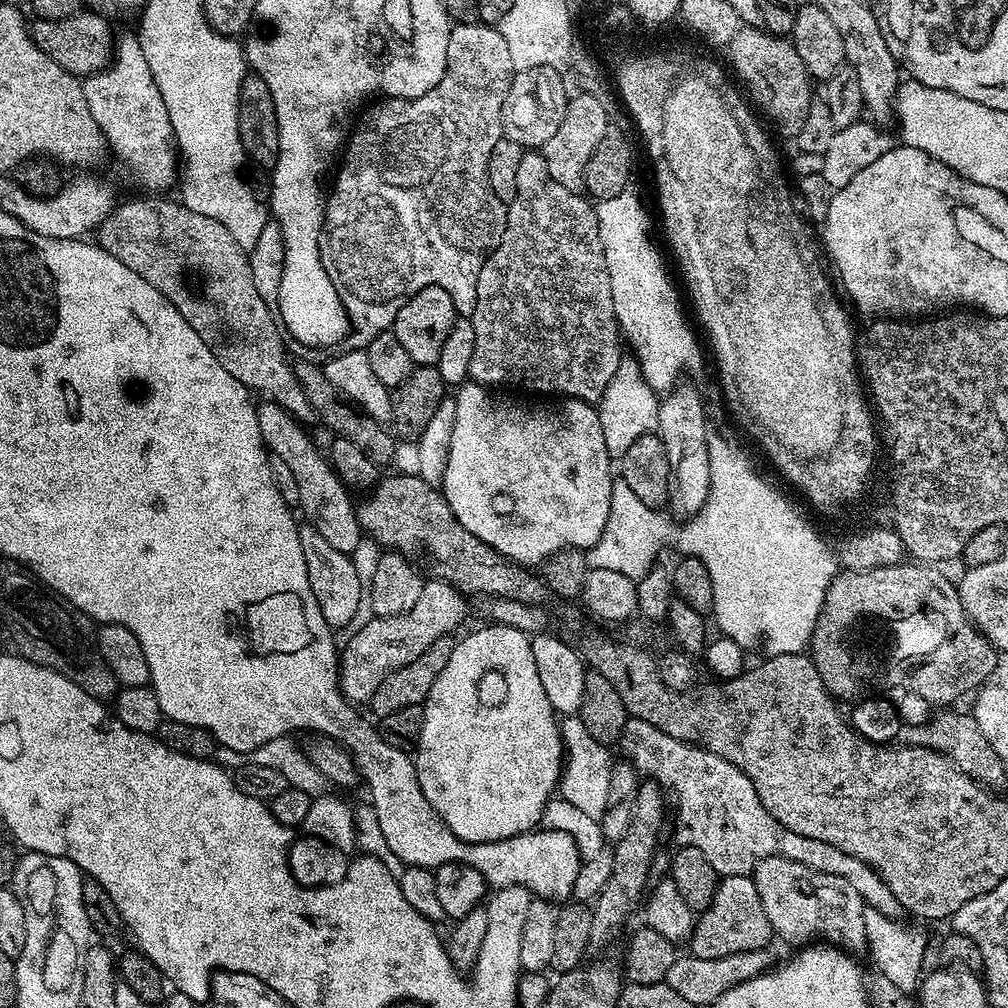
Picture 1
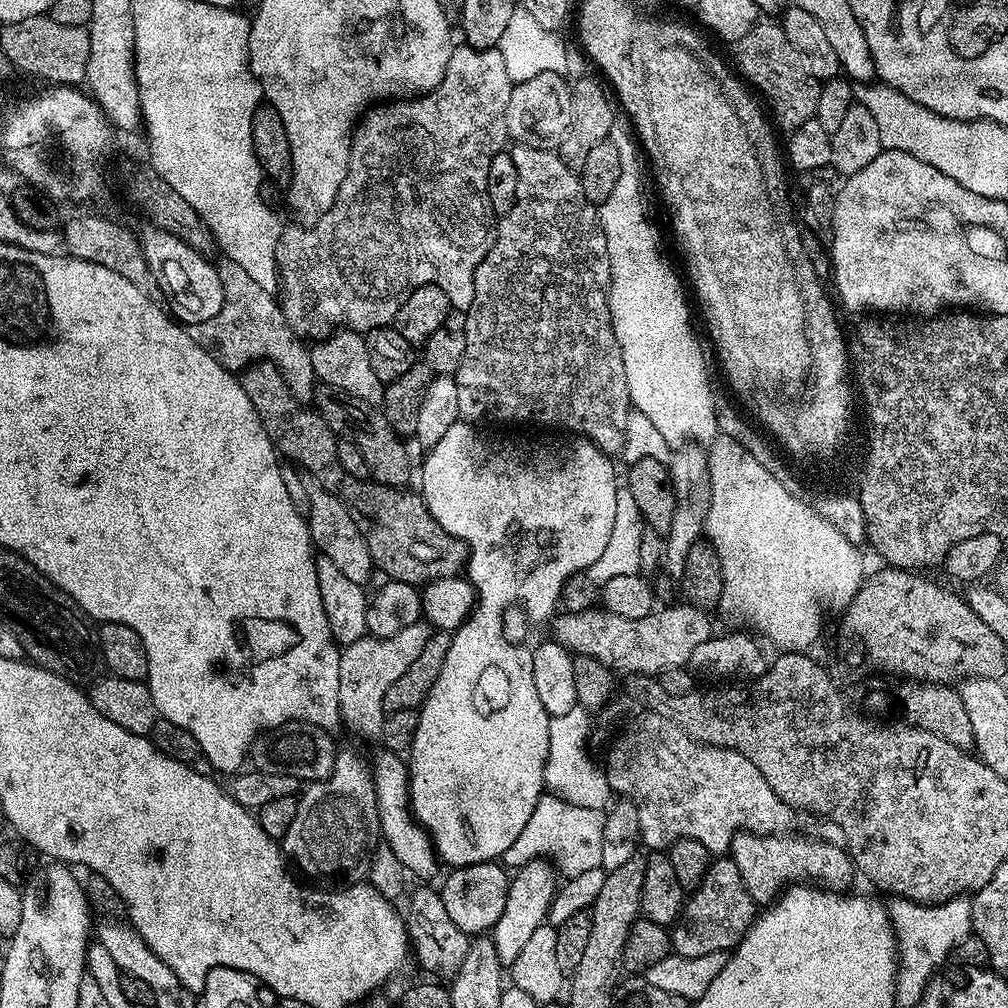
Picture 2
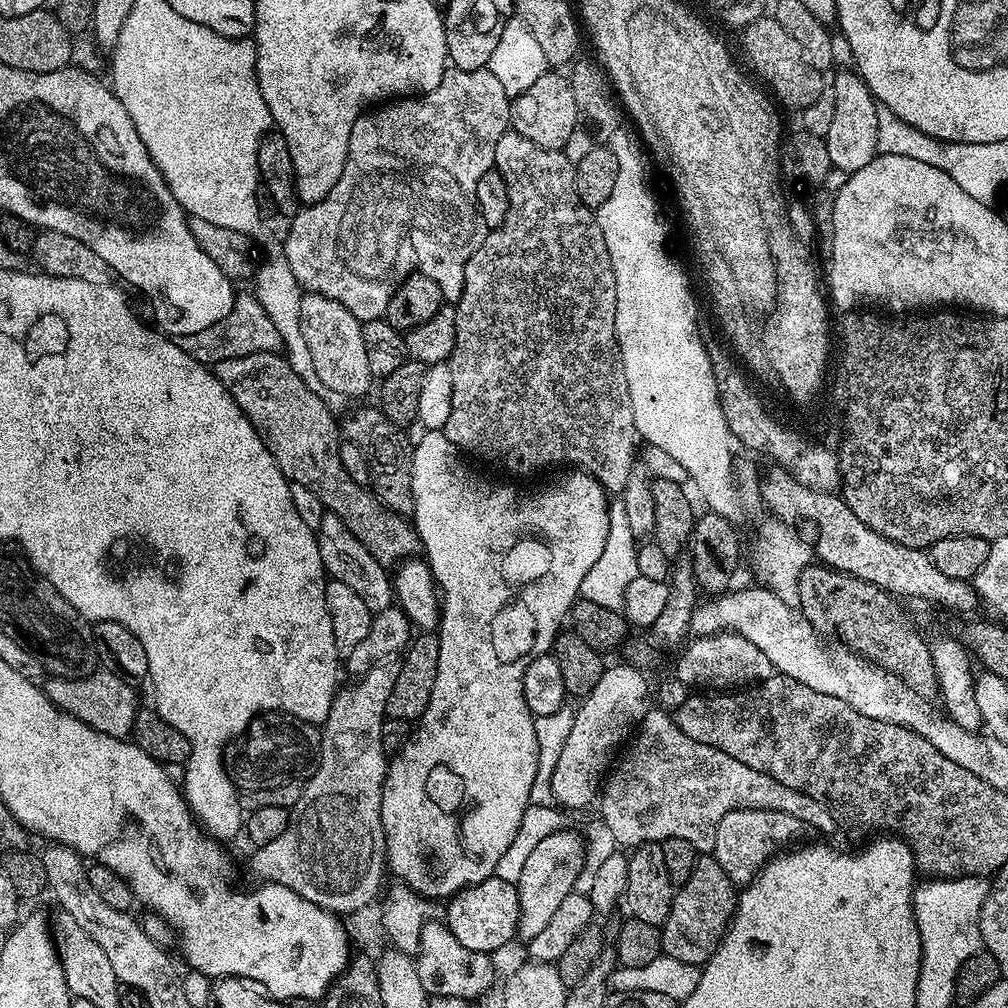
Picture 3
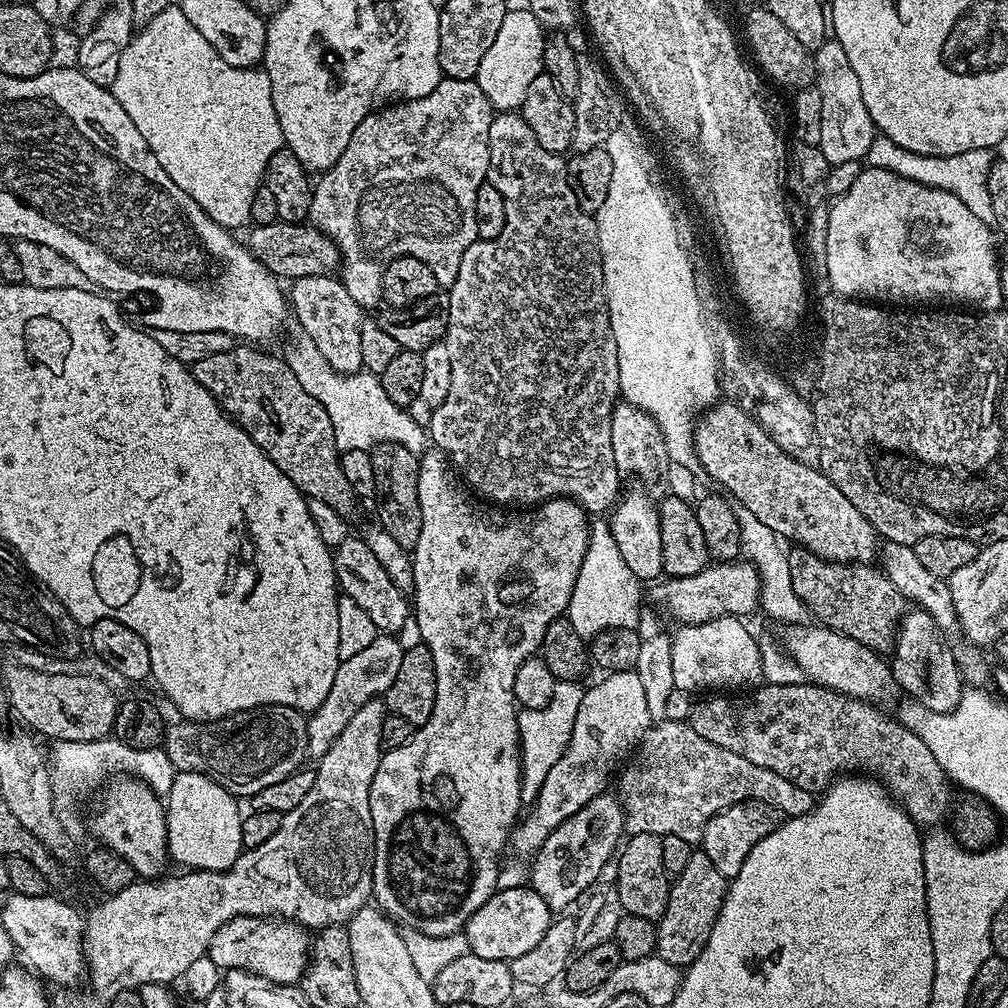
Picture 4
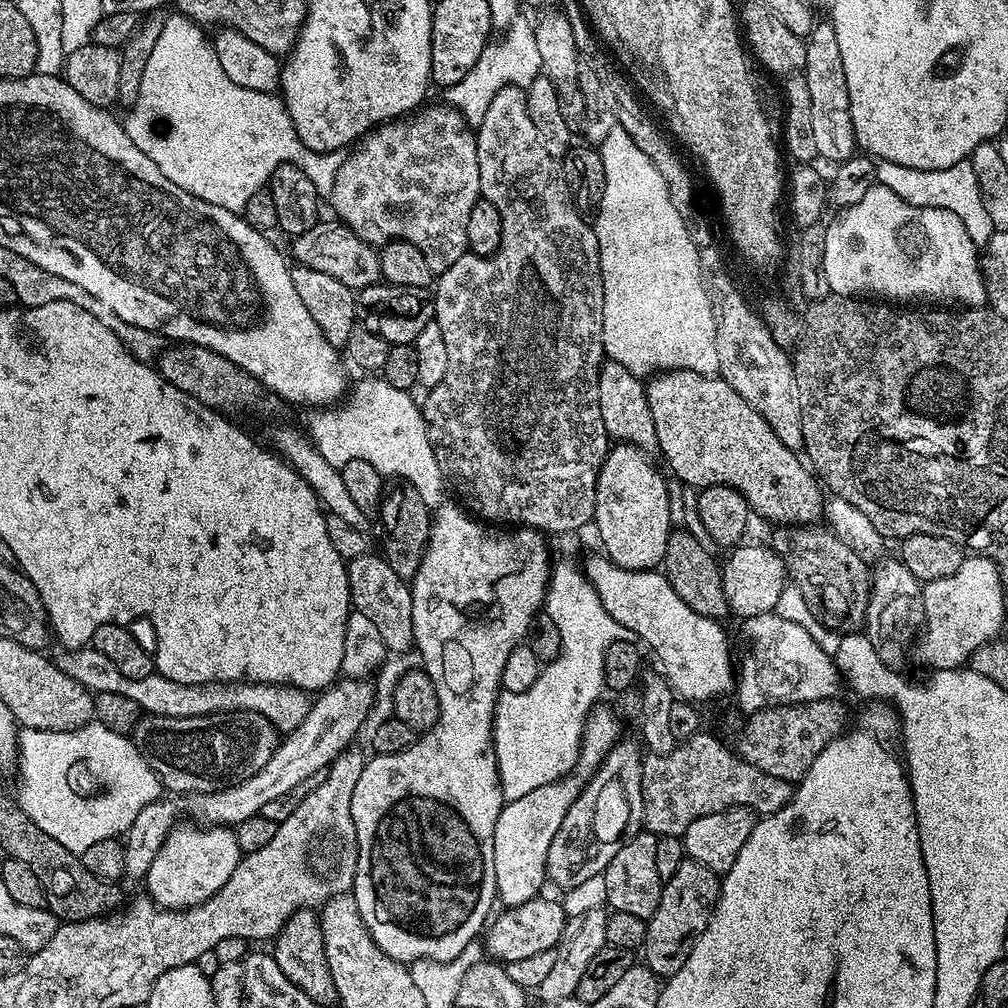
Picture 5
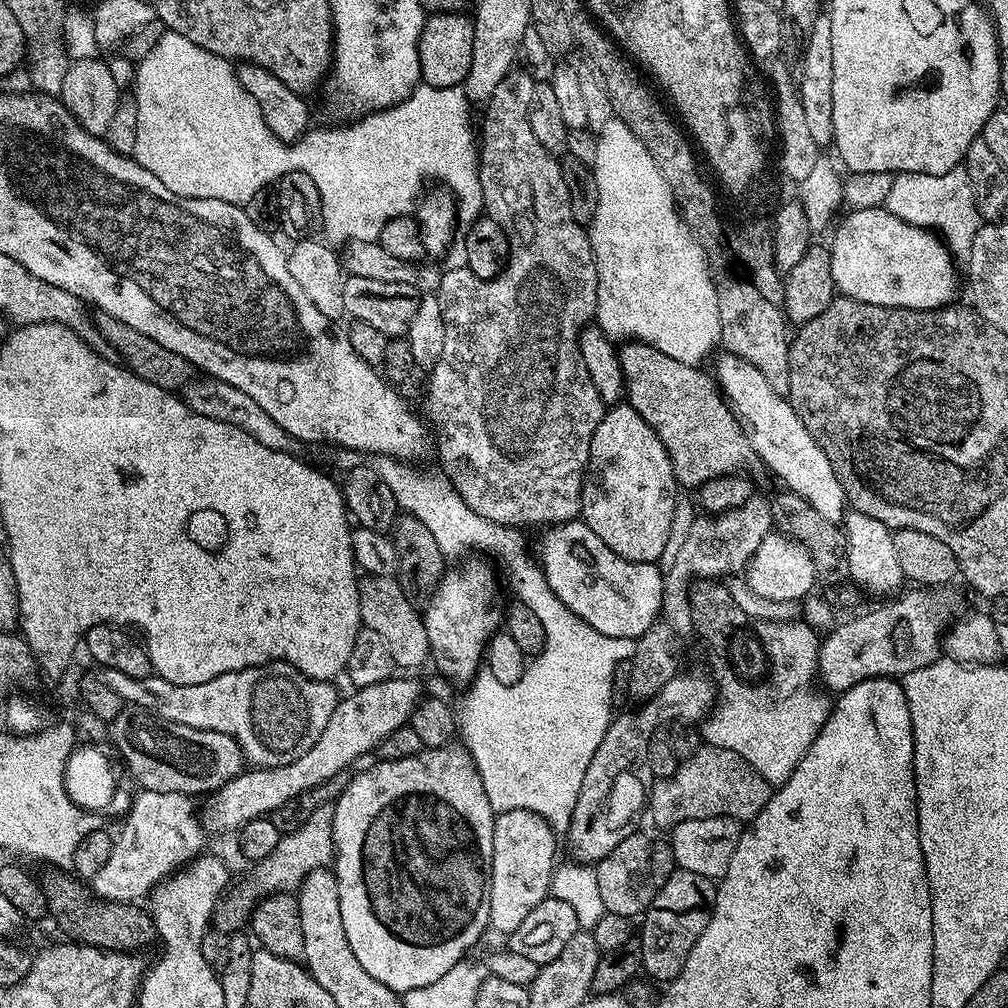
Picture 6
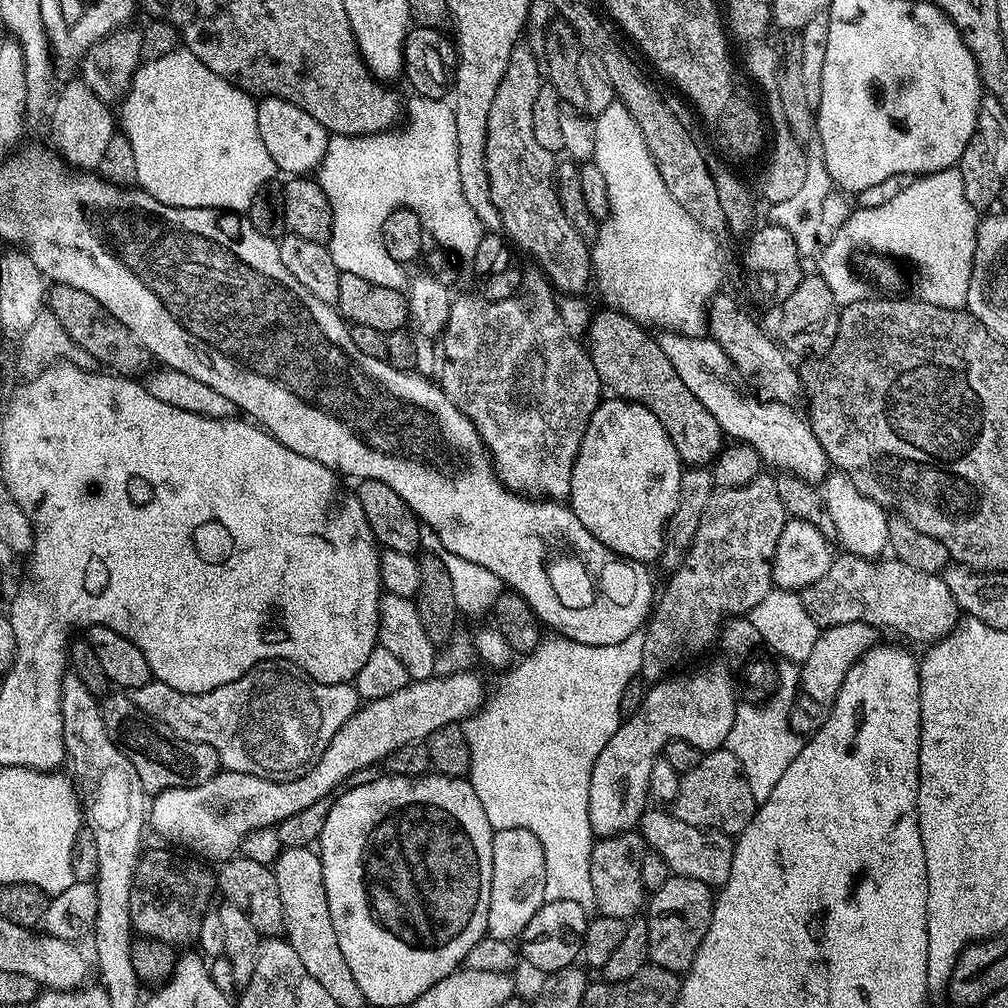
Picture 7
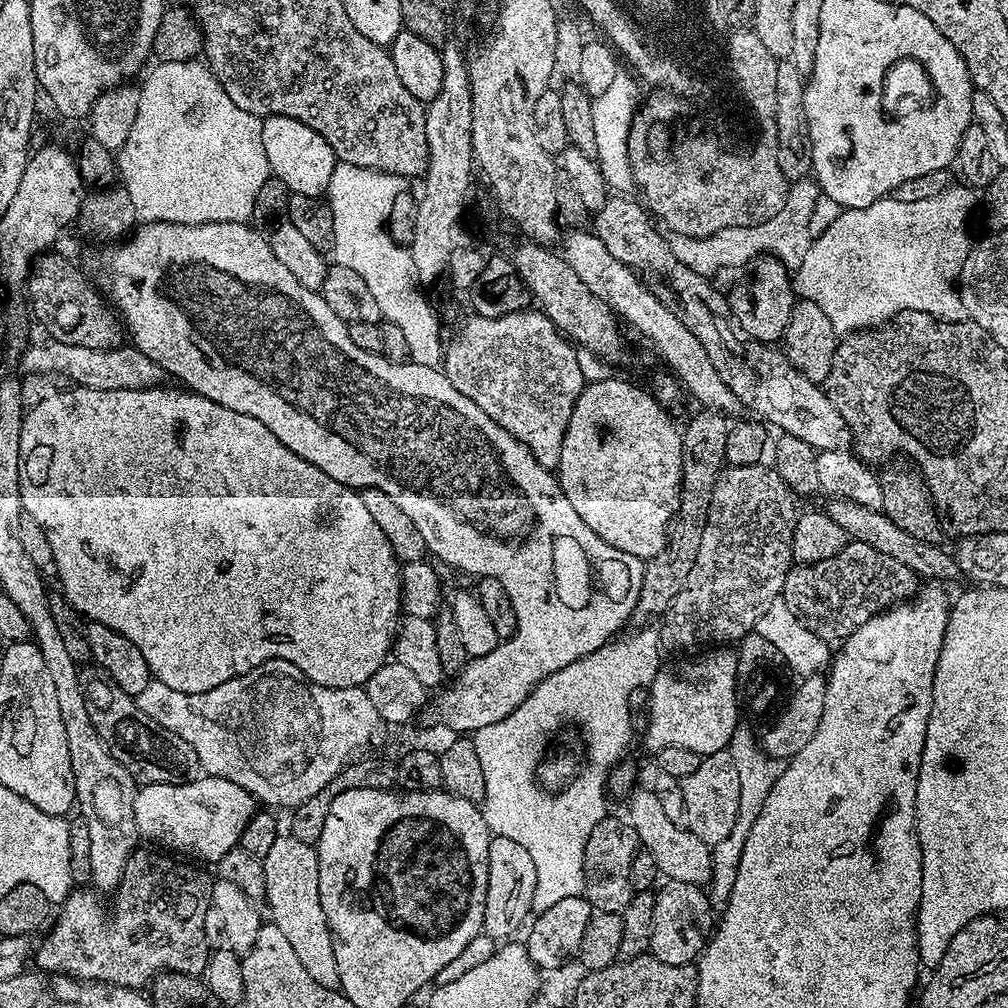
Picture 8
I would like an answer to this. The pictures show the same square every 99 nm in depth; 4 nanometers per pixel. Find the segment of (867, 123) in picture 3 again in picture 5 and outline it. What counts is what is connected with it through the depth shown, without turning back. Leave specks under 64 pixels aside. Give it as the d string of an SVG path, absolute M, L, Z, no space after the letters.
M818 22L806 38L806 62L802 69L810 86L813 106L813 130L823 159L843 162L857 151L856 135L850 118L850 98L846 90L846 70L842 68L842 50L838 46L838 34L830 22Z

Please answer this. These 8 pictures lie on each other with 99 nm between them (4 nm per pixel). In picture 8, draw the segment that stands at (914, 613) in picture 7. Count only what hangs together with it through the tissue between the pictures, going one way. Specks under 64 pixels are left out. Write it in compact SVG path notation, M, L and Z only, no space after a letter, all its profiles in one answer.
M857 540L849 542L842 551L834 554L834 558L826 558L817 564L796 564L786 574L782 597L790 610L809 628L818 638L827 642L842 642L858 626L870 622L878 613L885 612L893 604L907 602L917 595L918 577L910 570L910 566L902 566L895 558L886 554L878 554L874 546L866 546Z

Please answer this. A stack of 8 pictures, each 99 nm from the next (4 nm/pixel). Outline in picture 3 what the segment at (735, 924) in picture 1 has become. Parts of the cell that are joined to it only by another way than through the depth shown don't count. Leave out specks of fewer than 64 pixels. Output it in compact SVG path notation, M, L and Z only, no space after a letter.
M711 854L697 855L690 878L675 889L670 914L660 928L663 955L678 958L678 962L705 965L718 950L736 913L738 888L726 878L726 870L718 866Z

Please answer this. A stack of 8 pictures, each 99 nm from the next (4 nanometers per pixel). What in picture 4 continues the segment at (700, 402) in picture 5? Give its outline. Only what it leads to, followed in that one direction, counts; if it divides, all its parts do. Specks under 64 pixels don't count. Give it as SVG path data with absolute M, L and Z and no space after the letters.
M717 402L707 409L697 419L696 430L694 433L694 443L696 446L696 454L699 460L699 467L718 483L722 484L724 489L738 504L745 507L746 510L750 510L751 514L768 526L770 530L776 532L776 535L783 538L785 541L793 540L793 545L810 550L815 554L819 560L829 560L835 564L869 564L873 563L873 560L878 556L878 544L876 548L876 540L878 541L878 533L875 528L872 527L866 517L858 510L858 506L854 506L854 502L850 502L850 498L846 498L846 494L842 494L842 490L838 490L838 486L834 486L834 482L830 482L830 478L826 478L826 474L820 471L819 467L812 467L810 465L803 465L802 462L798 462L796 458L790 458L790 454L786 454L786 450L782 450L782 446L778 446L778 442L774 442L774 438L770 438L770 434L766 434L766 430L762 430L760 423L755 420L750 414L746 414L746 410L742 410L738 405L731 402Z

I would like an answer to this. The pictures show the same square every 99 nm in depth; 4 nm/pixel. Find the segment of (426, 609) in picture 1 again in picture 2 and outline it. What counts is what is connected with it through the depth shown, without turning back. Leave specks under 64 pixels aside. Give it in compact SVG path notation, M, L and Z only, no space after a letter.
M417 622L406 624L398 634L385 640L378 640L374 636L365 634L361 640L353 644L343 645L338 666L338 706L343 727L357 732L360 736L379 737L384 725L384 699L386 690L414 666L418 654L422 654L423 647L431 638L433 629L427 623Z

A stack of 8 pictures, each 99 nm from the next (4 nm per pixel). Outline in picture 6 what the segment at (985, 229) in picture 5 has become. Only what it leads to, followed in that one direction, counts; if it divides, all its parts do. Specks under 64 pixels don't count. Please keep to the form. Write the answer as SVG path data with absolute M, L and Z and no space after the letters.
M963 166L951 168L946 174L937 176L917 172L894 175L893 189L890 190L886 207L889 212L914 226L935 230L947 244L949 252L956 258L967 257L974 242L974 234L982 223Z

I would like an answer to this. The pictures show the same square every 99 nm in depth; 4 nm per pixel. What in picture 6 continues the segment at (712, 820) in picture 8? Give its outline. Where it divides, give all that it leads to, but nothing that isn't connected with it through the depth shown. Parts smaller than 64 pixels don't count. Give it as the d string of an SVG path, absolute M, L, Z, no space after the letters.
M702 746L688 760L681 760L678 770L670 778L656 780L651 785L648 797L647 811L652 812L652 820L658 827L670 830L678 826L678 822L687 820L701 820L702 818L718 818L729 816L741 822L750 822L766 806L772 797L773 789L758 775L745 760L734 750Z

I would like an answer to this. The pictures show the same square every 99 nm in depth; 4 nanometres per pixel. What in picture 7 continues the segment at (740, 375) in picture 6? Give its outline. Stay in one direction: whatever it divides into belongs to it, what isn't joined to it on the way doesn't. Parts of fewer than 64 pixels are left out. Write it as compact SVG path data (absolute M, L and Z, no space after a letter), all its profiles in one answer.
M665 331L659 337L659 342L662 354L666 354L666 358L670 358L670 366L674 366L674 370L678 370L678 378L682 378L682 382L686 382L686 390L690 390L690 394L694 394L694 398L698 398L698 402L702 402L702 406L706 406L706 410L710 410L710 414L714 414L714 422L718 422L720 431L725 437L732 436L728 438L741 444L754 446L754 450L758 452L761 461L767 467L769 464L772 468L780 468L776 470L797 476L800 480L806 480L813 486L819 485L828 475L830 471L828 456L822 450L818 438L813 434L812 425L801 416L801 413L799 416L798 413L791 412L794 410L789 405L760 400L752 394L743 396L724 377L730 374L732 376L734 369L730 358L723 352L718 342L711 338L681 336L679 332L669 331Z

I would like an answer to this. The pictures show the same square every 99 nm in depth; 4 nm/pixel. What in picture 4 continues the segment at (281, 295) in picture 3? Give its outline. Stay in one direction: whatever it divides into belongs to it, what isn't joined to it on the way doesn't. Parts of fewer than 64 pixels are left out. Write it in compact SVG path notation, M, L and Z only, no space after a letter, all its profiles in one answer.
M299 326L293 329L292 345L289 346L288 353L283 355L283 359L290 366L290 370L294 370L294 378L302 382L302 390L306 390L306 394L311 394L313 398L318 398L326 414L330 414L330 426L334 426L334 442L339 452L372 450L377 446L390 444L400 444L417 454L425 451L426 432L421 421L419 424L408 408L400 408L390 402L386 390L382 390L382 382L377 373L361 370L353 375L343 376L341 372L335 372L326 362L326 358L322 358L318 346L310 342L304 329Z

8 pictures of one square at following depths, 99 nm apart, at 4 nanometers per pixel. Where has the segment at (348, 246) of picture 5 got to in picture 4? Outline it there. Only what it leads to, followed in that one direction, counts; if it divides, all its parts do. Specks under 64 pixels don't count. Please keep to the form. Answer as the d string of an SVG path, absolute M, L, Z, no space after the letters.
M281 221L272 225L252 226L247 232L246 246L277 278L293 280L298 277L329 275L339 267L340 252L337 245L324 232L310 224Z

